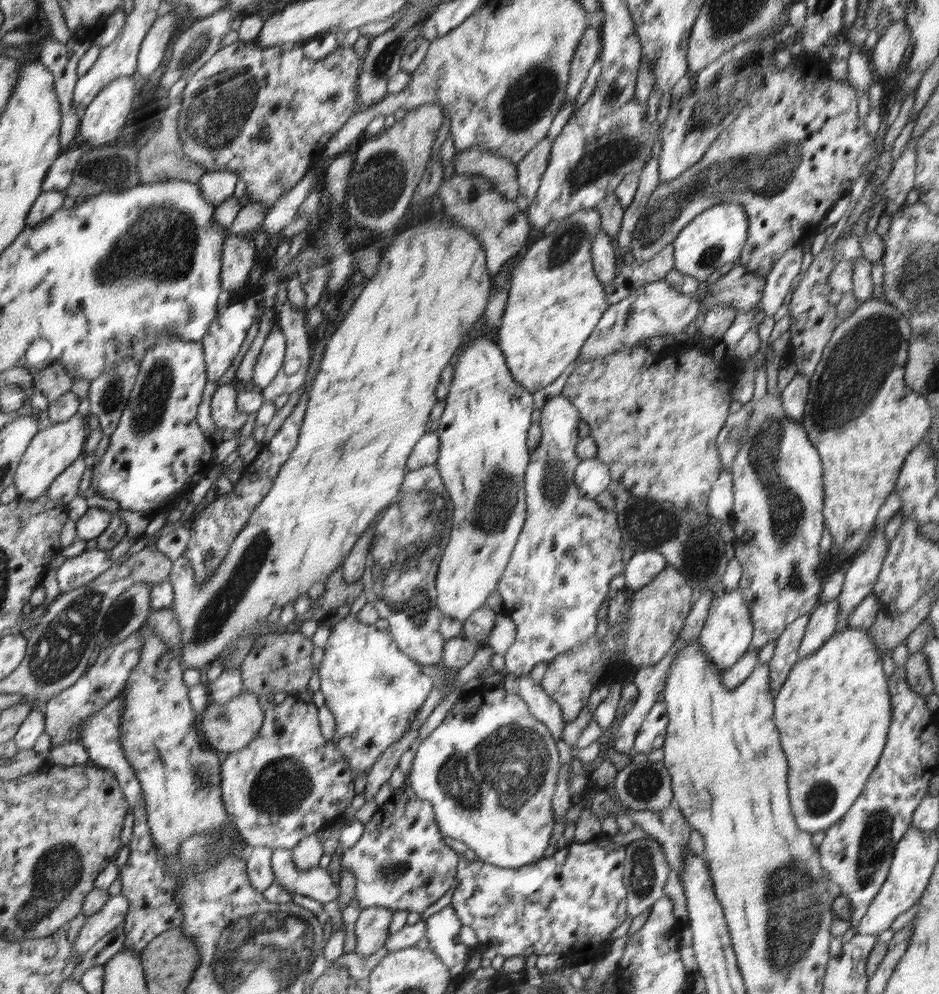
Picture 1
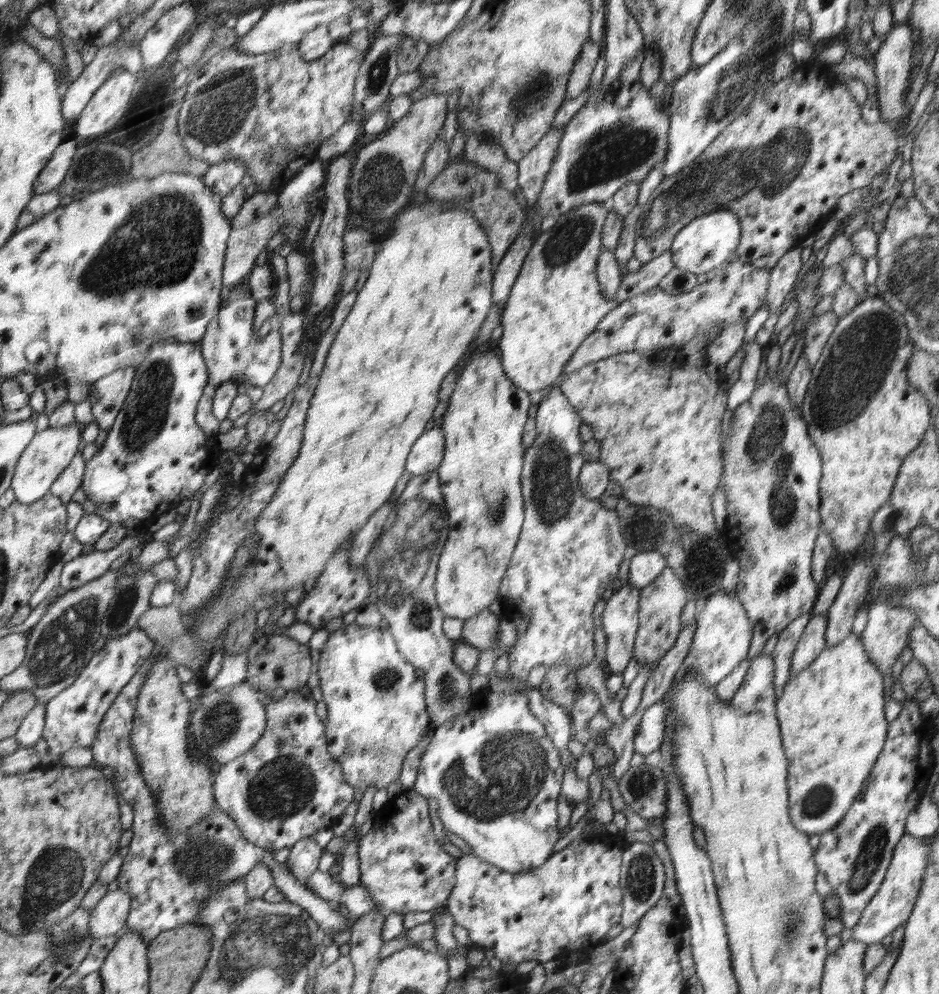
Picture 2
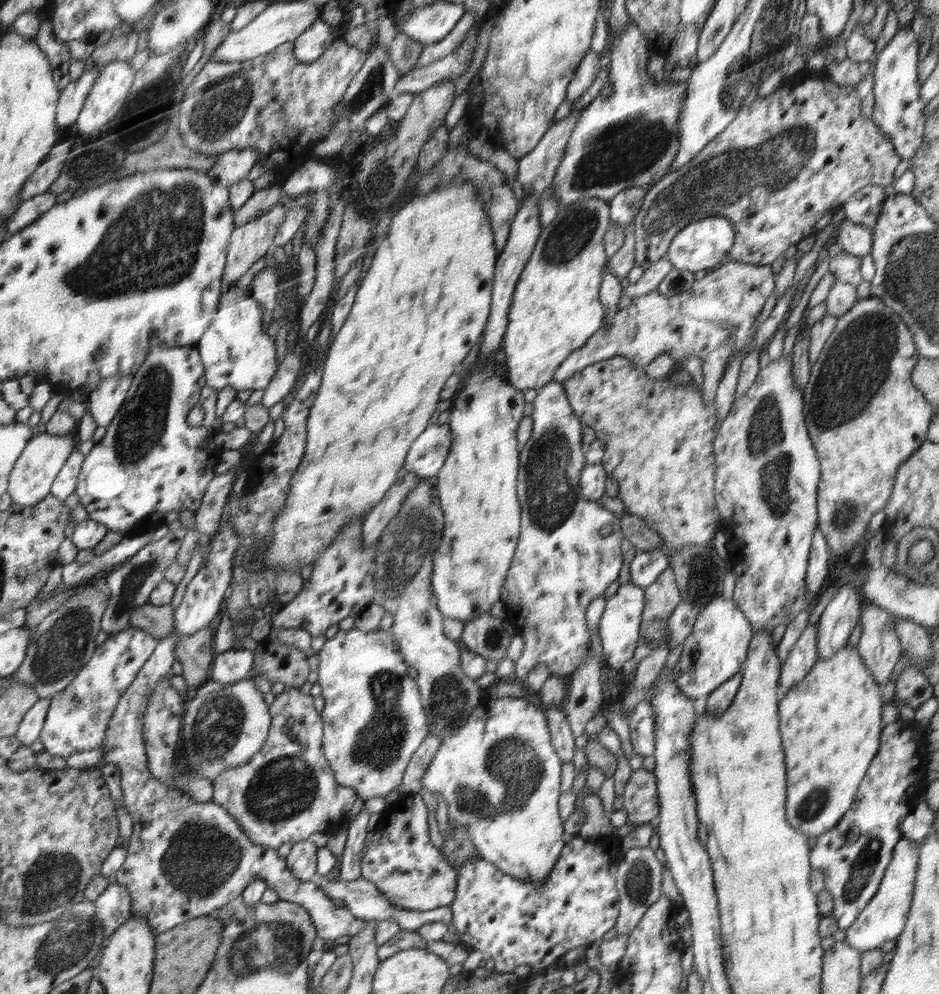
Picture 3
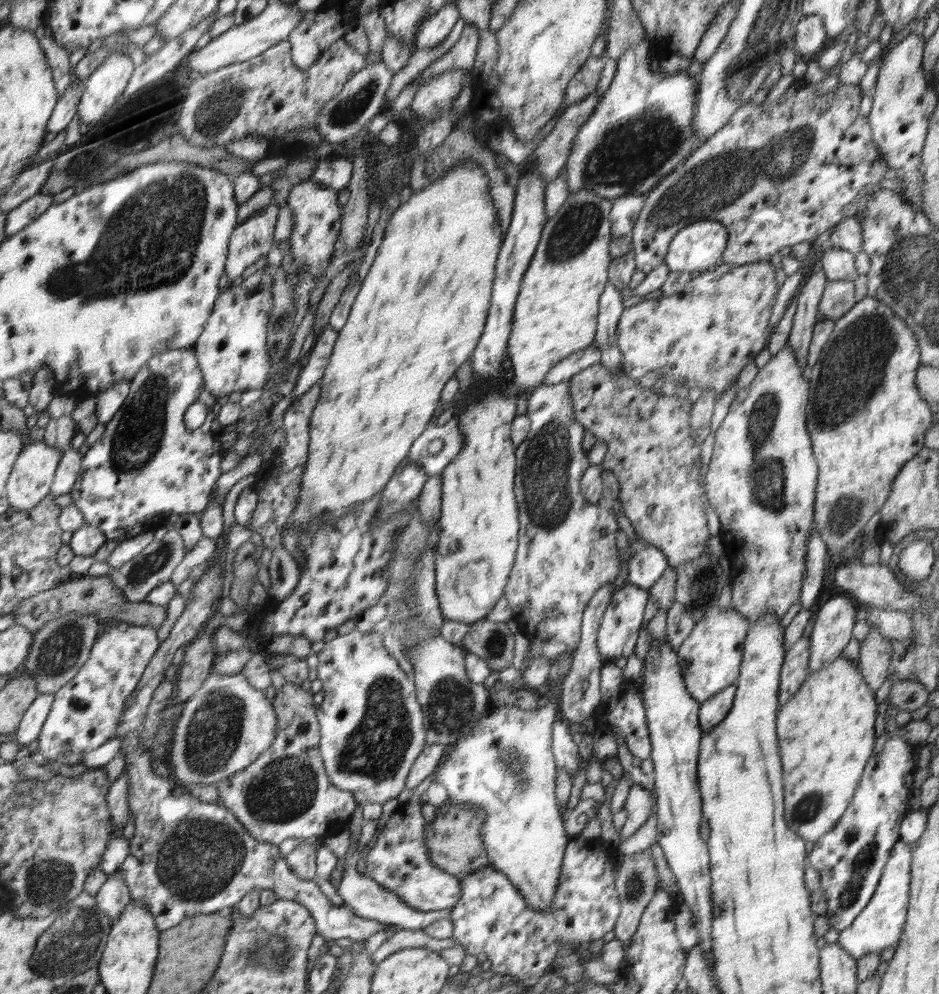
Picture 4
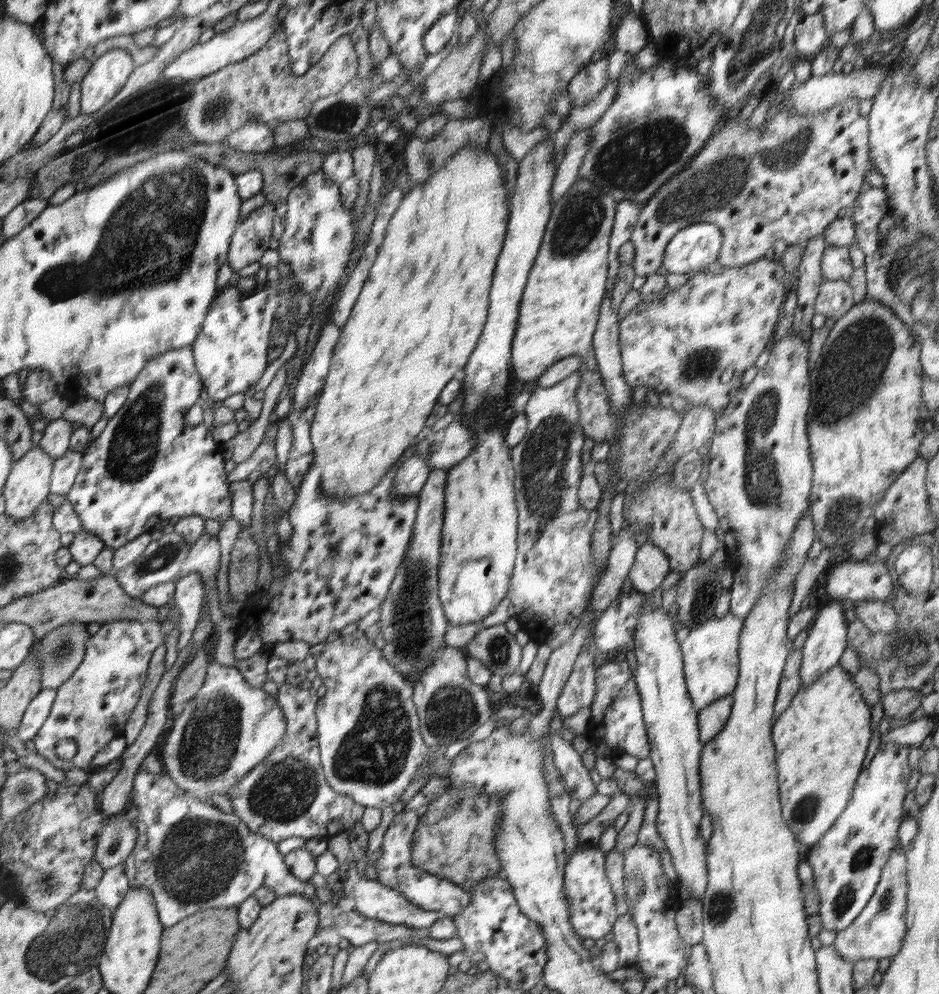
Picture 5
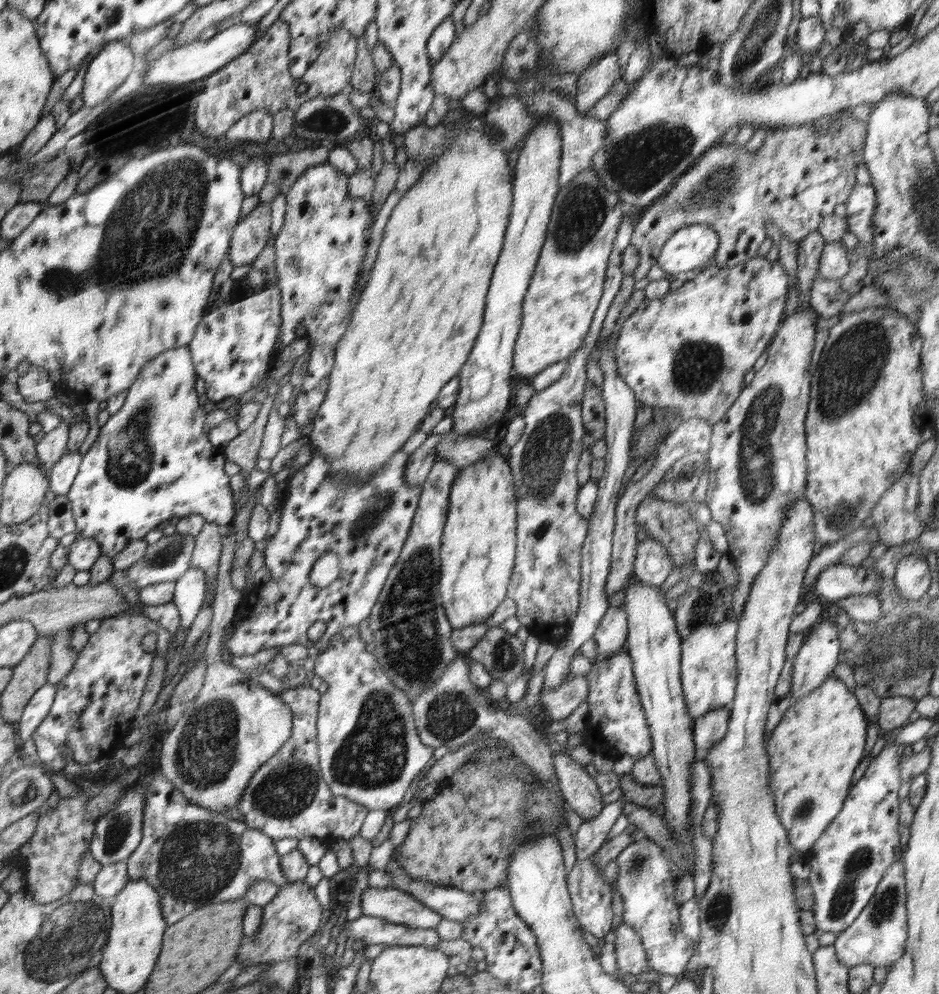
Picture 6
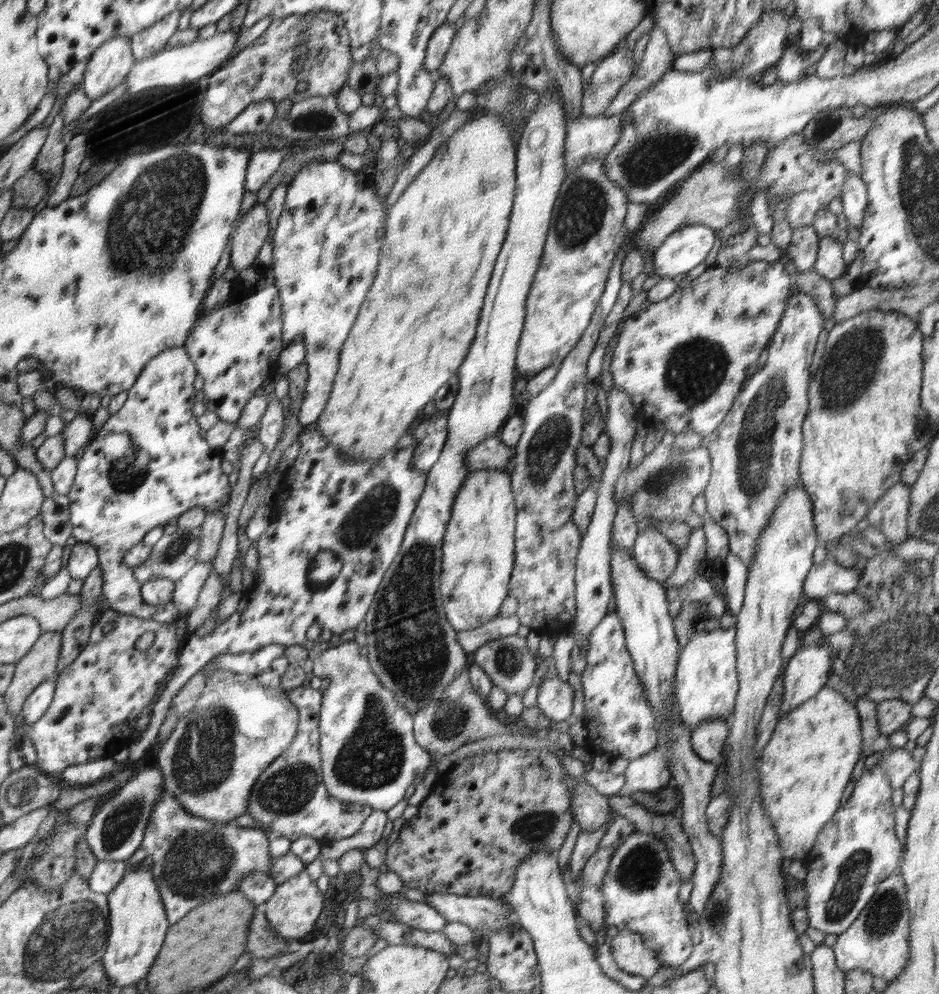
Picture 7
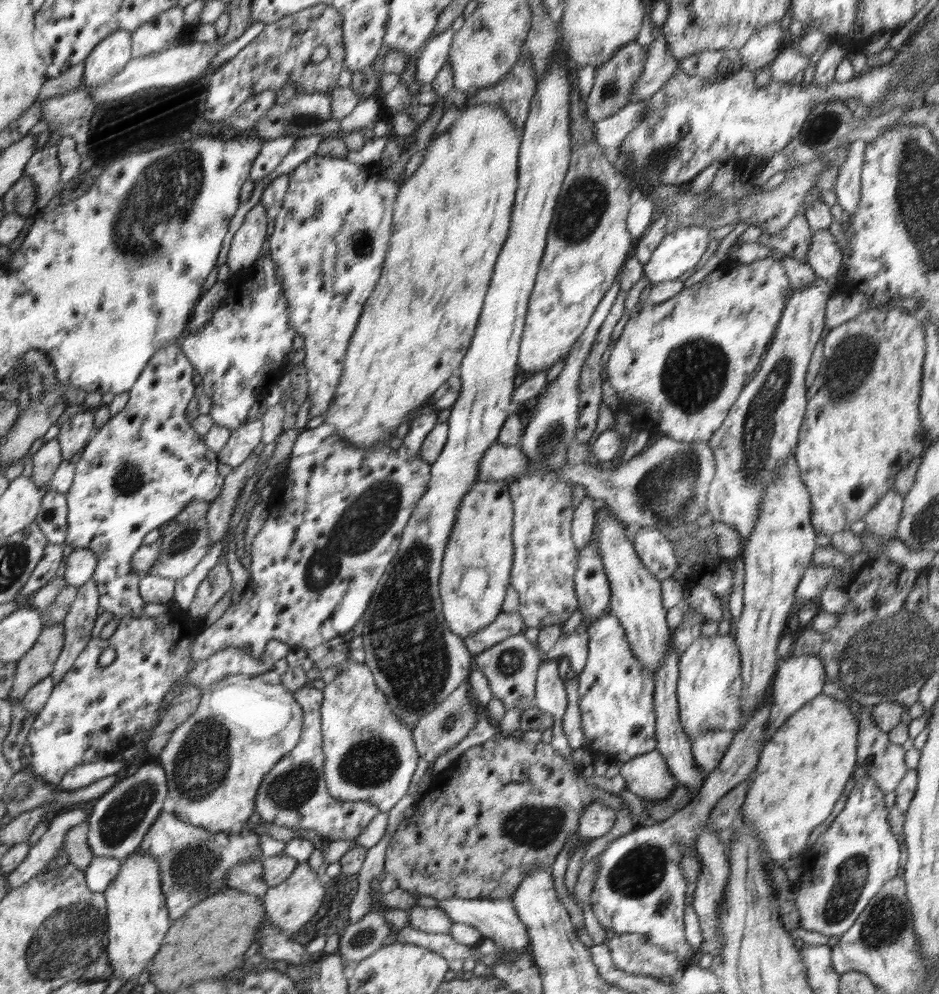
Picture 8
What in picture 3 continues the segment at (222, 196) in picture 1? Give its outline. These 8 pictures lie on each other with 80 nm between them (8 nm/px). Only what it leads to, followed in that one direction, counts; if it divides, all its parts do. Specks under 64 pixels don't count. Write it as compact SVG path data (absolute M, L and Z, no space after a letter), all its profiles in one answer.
M246 147L242 150L233 148L218 156L213 169L206 173L221 185L230 188L233 184L246 178L247 173L258 159L259 152L255 148Z

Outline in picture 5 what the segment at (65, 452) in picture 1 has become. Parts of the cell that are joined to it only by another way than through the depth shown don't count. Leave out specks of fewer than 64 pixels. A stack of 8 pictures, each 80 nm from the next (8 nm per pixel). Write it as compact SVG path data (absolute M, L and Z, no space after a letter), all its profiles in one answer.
M39 446L32 447L18 462L14 462L3 488L5 511L10 520L20 521L31 516L46 500L53 462Z

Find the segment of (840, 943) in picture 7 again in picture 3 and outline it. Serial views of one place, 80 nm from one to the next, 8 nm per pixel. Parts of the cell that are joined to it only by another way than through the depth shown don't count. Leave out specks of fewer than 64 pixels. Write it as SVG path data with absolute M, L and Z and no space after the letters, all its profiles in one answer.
M900 839L894 847L891 862L880 881L876 894L872 900L860 911L855 921L845 930L845 943L860 952L881 948L887 940L895 940L904 930L910 905L913 899L916 872L918 872L918 858L922 841Z

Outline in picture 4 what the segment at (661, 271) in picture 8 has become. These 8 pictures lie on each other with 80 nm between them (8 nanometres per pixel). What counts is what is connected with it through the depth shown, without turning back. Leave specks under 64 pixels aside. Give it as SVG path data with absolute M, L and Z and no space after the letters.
M703 220L679 230L674 236L663 261L671 272L689 272L693 275L717 267L728 246L728 228L716 220Z

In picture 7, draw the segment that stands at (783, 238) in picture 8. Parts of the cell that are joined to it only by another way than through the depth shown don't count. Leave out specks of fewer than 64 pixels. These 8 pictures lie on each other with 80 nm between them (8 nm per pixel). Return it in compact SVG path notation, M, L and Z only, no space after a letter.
M813 225L795 228L792 231L792 240L788 243L788 258L796 265L799 272L808 272L814 268L814 261L818 256L820 238Z

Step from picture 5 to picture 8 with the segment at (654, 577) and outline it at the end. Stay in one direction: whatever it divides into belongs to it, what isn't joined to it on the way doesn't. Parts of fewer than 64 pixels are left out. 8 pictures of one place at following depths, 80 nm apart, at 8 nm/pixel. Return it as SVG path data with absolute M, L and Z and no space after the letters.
M641 528L634 534L633 545L642 564L659 581L672 577L677 558L673 543L665 534L654 528Z

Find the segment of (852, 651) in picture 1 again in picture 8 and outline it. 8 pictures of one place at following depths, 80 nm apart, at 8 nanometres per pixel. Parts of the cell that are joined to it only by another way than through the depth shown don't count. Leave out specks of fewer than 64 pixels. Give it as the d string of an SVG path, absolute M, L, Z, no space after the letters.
M820 693L791 714L764 746L740 813L743 822L753 822L753 832L763 842L763 850L772 861L782 863L807 854L804 846L810 834L830 816L856 769L858 730L859 722L850 707L843 701Z

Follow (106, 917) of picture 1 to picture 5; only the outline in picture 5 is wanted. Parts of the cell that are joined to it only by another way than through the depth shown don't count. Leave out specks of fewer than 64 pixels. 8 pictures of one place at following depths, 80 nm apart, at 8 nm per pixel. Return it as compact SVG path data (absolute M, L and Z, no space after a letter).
M122 863L114 866L114 868L108 868L93 889L99 897L99 901L104 906L114 910L120 906L130 888Z

